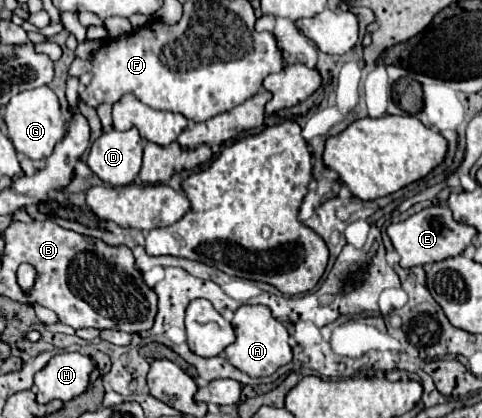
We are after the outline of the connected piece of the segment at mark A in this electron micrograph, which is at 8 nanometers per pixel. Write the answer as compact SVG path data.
M241 305L235 311L235 317L231 321L233 329L235 329L235 343L231 343L225 353L227 353L227 361L237 367L239 371L247 373L249 377L267 377L271 373L275 373L281 365L289 363L293 359L291 347L289 347L289 333L287 329L271 315L269 307L265 305Z

